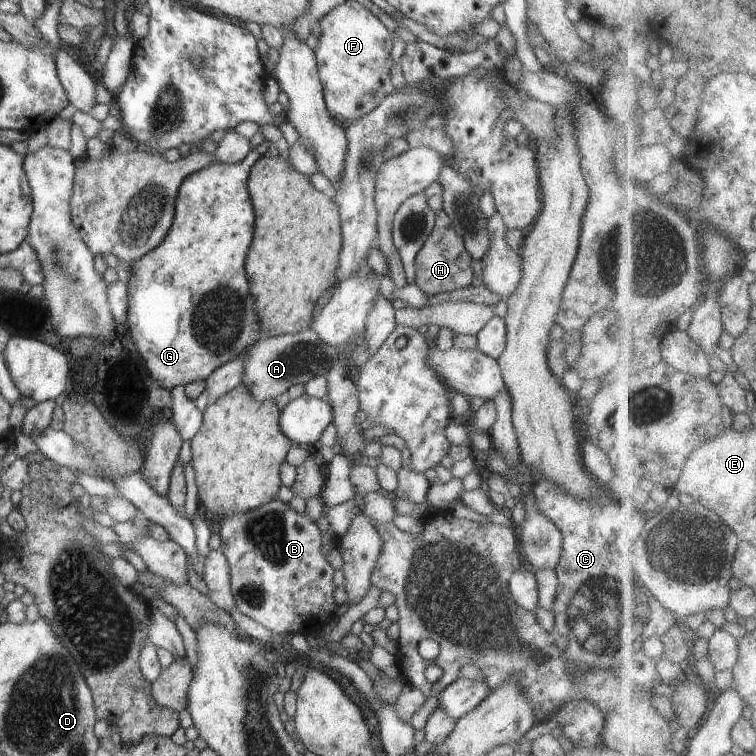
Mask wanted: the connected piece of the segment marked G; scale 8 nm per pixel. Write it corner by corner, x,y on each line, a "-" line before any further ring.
264,141
260,146
256,146
242,161
229,163
211,163
203,170
190,174
179,188
179,192
175,203
174,221
168,235
164,241
151,252
148,252
143,258
136,263
130,265
130,280
127,283
128,289
128,314
126,318
126,329
130,332
132,341
136,344
140,356
146,362
146,368
151,378
158,383
160,388
166,390
174,390
178,386
185,387
193,382
205,381
216,368
233,361
242,352
246,351
254,342
261,340
260,324
258,324
258,316
256,316
256,306
254,306
254,298
250,296
250,286
246,280
246,270
244,270
244,262
246,262
246,254
248,254
248,246
252,244
252,236
254,236
254,216
250,196
247,190
246,182
249,178
252,166
266,154
270,146
270,142

